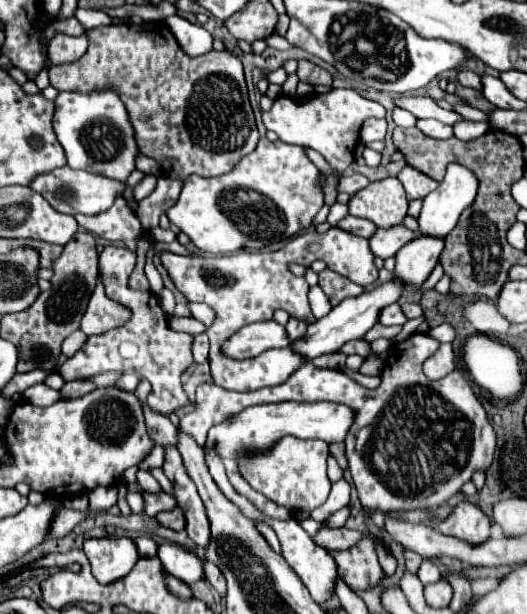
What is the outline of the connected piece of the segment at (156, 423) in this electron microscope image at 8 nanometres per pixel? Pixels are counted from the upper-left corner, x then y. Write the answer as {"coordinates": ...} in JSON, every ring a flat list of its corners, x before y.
{"coordinates":[[144,403,144,421,146,421,146,431,148,435,154,439,156,445,166,447,166,445,174,445,176,443,176,433,178,429,174,427,174,423,170,421,168,415,158,415,156,411,152,411,146,403]]}

